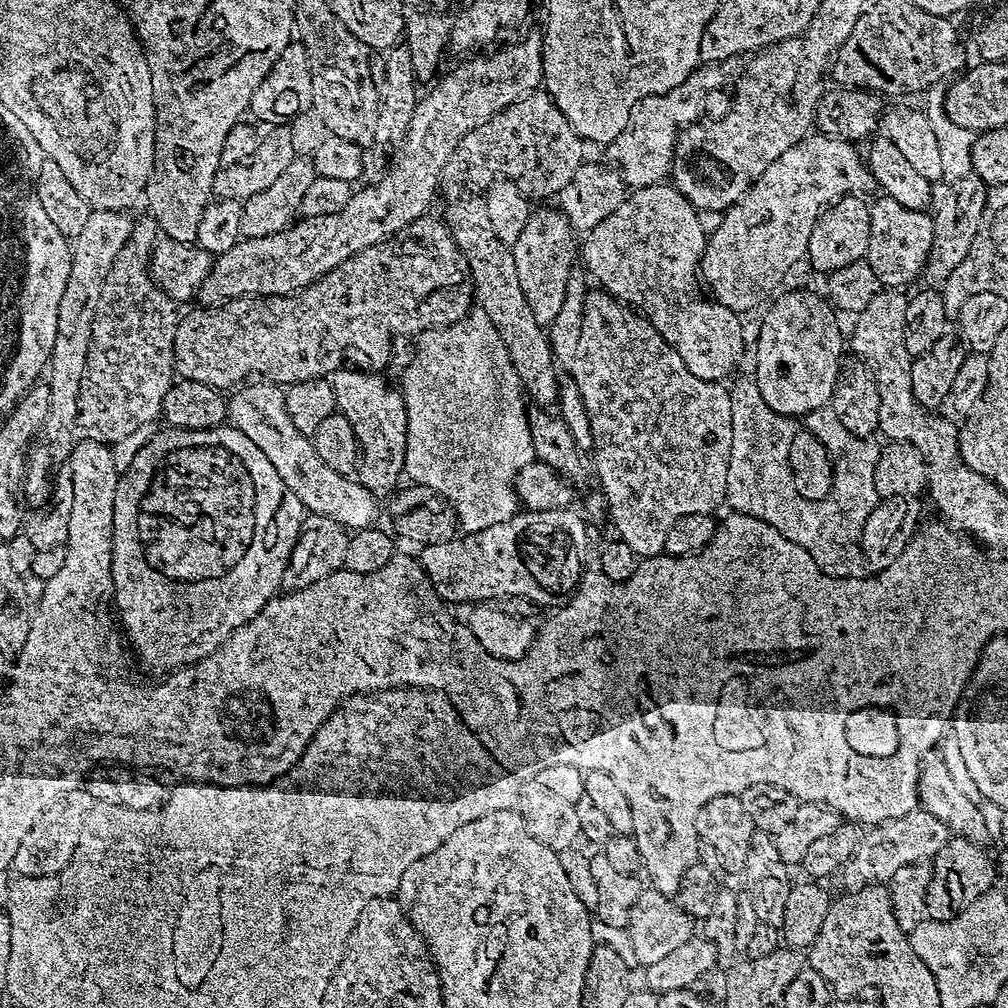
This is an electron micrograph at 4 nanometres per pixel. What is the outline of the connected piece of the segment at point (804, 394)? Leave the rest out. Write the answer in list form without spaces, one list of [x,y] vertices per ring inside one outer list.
[[[788,292],[779,296],[771,301],[773,308],[768,312],[768,321],[760,324],[758,383],[762,398],[771,410],[807,414],[831,405],[843,352],[846,352],[846,336],[840,333],[840,324],[832,317],[834,310],[827,299],[816,300],[812,292]]]

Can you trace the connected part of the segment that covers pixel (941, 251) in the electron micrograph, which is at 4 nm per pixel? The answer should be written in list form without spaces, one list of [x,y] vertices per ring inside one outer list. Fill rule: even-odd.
[[[974,174],[951,181],[947,187],[948,193],[941,200],[939,197],[932,216],[934,242],[922,273],[923,283],[928,286],[943,286],[950,274],[954,274],[954,270],[962,266],[962,258],[970,254],[970,246],[974,246],[974,238],[982,226],[982,214],[986,210],[990,191],[988,185],[982,183]]]

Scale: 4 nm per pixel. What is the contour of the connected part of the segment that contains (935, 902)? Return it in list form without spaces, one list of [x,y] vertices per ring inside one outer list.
[[[950,838],[942,850],[933,856],[930,865],[932,877],[930,886],[926,892],[926,906],[928,907],[927,919],[949,920],[954,918],[966,906],[978,902],[982,894],[993,891],[996,880],[996,868],[988,857],[989,849],[982,844],[974,844],[970,841]]]

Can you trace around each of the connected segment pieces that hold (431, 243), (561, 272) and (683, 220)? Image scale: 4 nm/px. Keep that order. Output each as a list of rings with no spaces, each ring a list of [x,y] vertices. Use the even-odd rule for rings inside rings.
[[[434,216],[418,218],[389,240],[366,246],[366,250],[351,256],[301,292],[290,296],[243,296],[184,312],[174,334],[175,375],[217,390],[232,390],[249,378],[263,378],[279,386],[319,380],[331,377],[345,365],[383,373],[392,360],[392,339],[396,332],[405,328],[423,334],[443,328],[458,322],[474,308],[470,266],[449,225]]]
[[[540,206],[533,209],[526,226],[522,228],[522,233],[518,236],[517,242],[511,245],[522,290],[536,320],[543,326],[551,325],[554,318],[558,316],[558,311],[562,310],[566,286],[569,282],[569,270],[573,268],[568,265],[568,258],[570,258],[568,252],[550,252],[550,248],[546,246],[546,238],[550,238],[552,226],[560,226],[560,222],[554,222],[554,220],[560,220],[558,218],[559,211],[552,206]]]
[[[661,182],[649,188],[635,189],[622,202],[622,206],[618,206],[618,210],[610,214],[610,218],[598,222],[598,226],[594,226],[594,230],[587,233],[585,240],[588,241],[585,244],[583,241],[582,244],[582,264],[587,275],[601,289],[643,313],[658,334],[672,344],[691,373],[700,379],[720,382],[725,379],[723,376],[728,376],[735,370],[736,363],[744,352],[741,317],[702,291],[698,283],[698,273],[700,260],[704,257],[706,237],[700,225],[700,213],[675,186]]]

